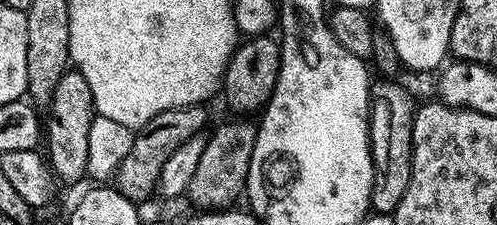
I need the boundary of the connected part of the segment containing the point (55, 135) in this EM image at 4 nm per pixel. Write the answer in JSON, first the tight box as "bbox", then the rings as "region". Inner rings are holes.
{"bbox":[43,71,95,181],"region":[[[67,71],[59,79],[53,92],[53,98],[47,106],[49,112],[49,130],[43,133],[49,140],[47,165],[52,176],[61,181],[81,181],[87,177],[87,134],[91,132],[91,123],[95,116],[93,96],[87,79],[76,71]]]}

